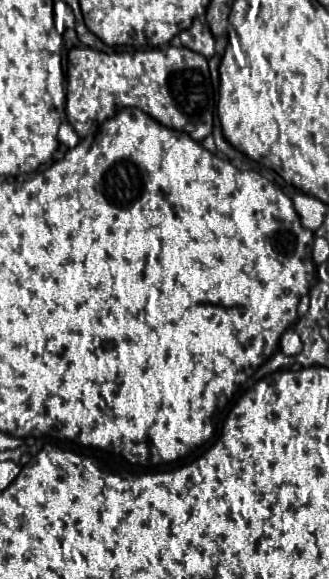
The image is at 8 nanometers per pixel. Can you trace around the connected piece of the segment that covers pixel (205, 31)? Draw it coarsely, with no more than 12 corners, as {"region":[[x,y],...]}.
{"region":[[195,20],[179,38],[185,48],[211,58],[215,38],[209,26]]}

